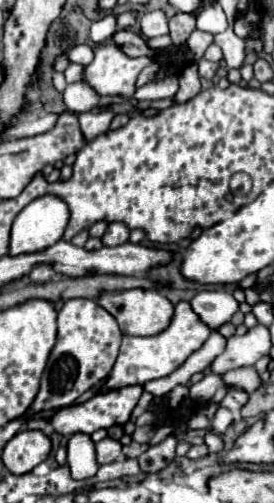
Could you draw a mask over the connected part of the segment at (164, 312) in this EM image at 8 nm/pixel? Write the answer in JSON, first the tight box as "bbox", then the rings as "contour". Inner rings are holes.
{"bbox":[97,288,173,336],"contour":[[[131,288],[131,290],[115,290],[115,292],[101,292],[97,304],[105,308],[119,324],[123,334],[129,336],[153,336],[167,328],[173,316],[173,304],[157,290],[145,288]]]}

